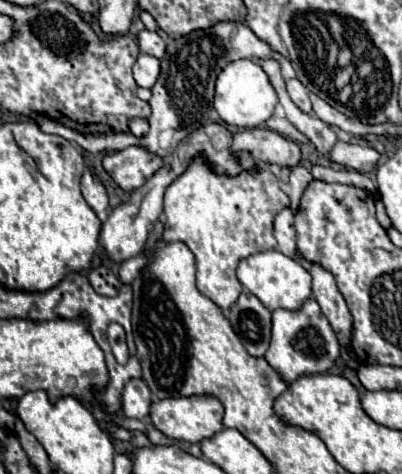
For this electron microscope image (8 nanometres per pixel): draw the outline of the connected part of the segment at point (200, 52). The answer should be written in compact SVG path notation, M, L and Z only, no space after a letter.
M220 21L208 29L194 31L188 37L184 35L178 39L168 39L168 49L162 59L162 71L160 71L156 85L152 87L152 99L150 99L152 115L148 119L150 131L146 137L128 137L128 135L118 135L118 133L86 135L86 133L74 131L70 127L64 127L58 121L50 121L46 117L40 117L36 113L32 113L30 117L40 125L40 129L44 133L56 133L90 153L122 151L128 145L146 145L146 149L150 149L152 153L158 153L160 157L166 159L176 149L178 141L182 141L192 131L196 131L204 123L208 123L208 117L212 111L212 99L214 99L214 81L216 81L218 73L228 63L238 61L238 59L256 59L256 61L274 59L280 63L284 79L294 77L294 69L292 69L290 61L286 57L282 57L278 51L274 51L270 45L266 45L266 41L258 39L244 21Z

